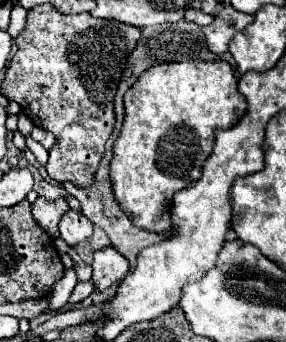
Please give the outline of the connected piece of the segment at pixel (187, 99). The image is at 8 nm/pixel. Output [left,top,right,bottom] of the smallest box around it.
[110,61,246,233]

